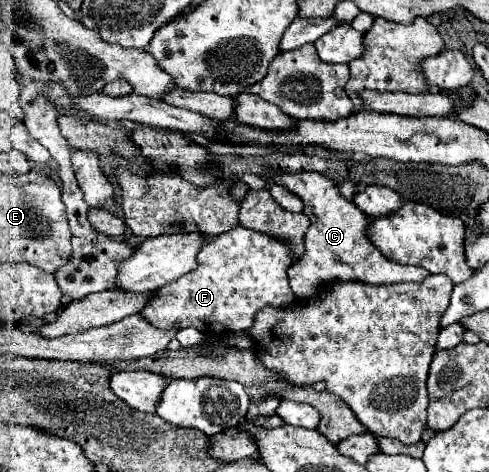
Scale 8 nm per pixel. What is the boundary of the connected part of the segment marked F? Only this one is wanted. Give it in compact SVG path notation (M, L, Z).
M237 226L209 240L199 252L197 270L159 288L141 314L159 328L169 328L173 324L179 328L193 326L207 336L241 332L253 324L255 312L263 306L283 306L295 298L289 288L287 270L297 260L291 248L279 238Z

